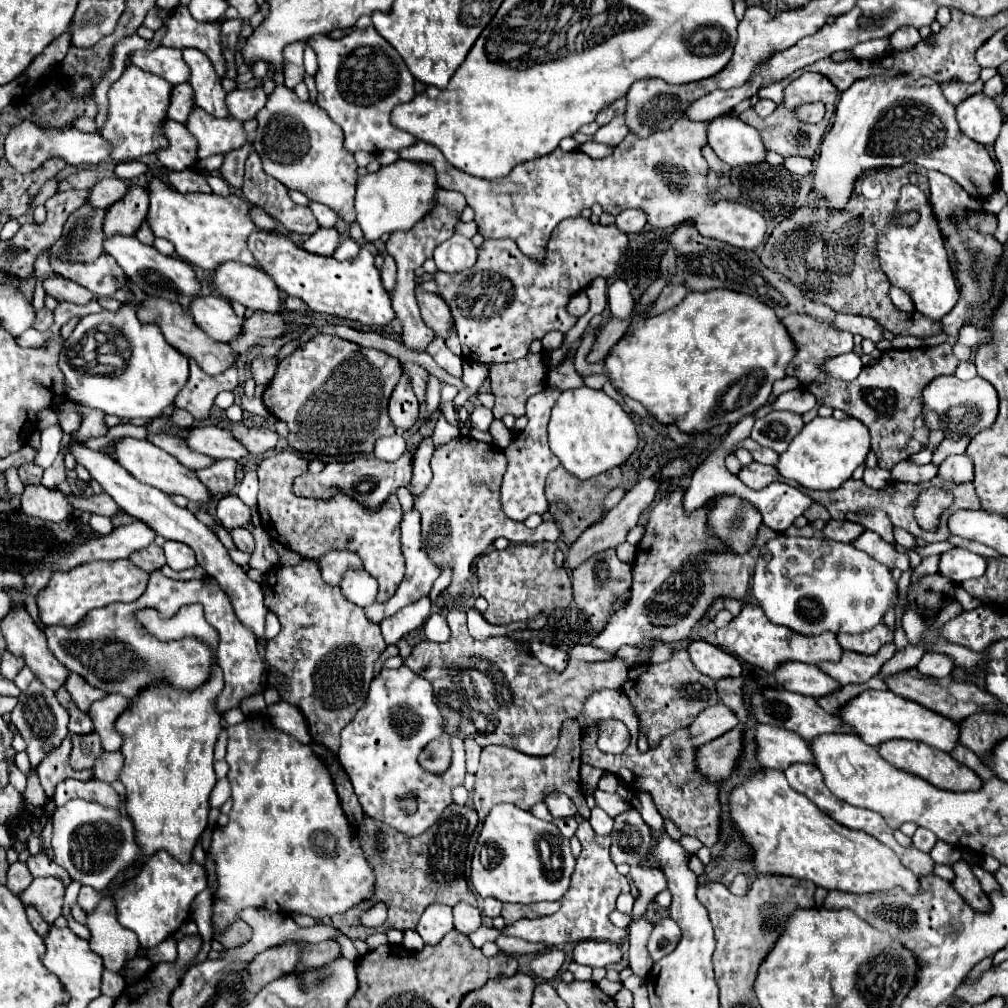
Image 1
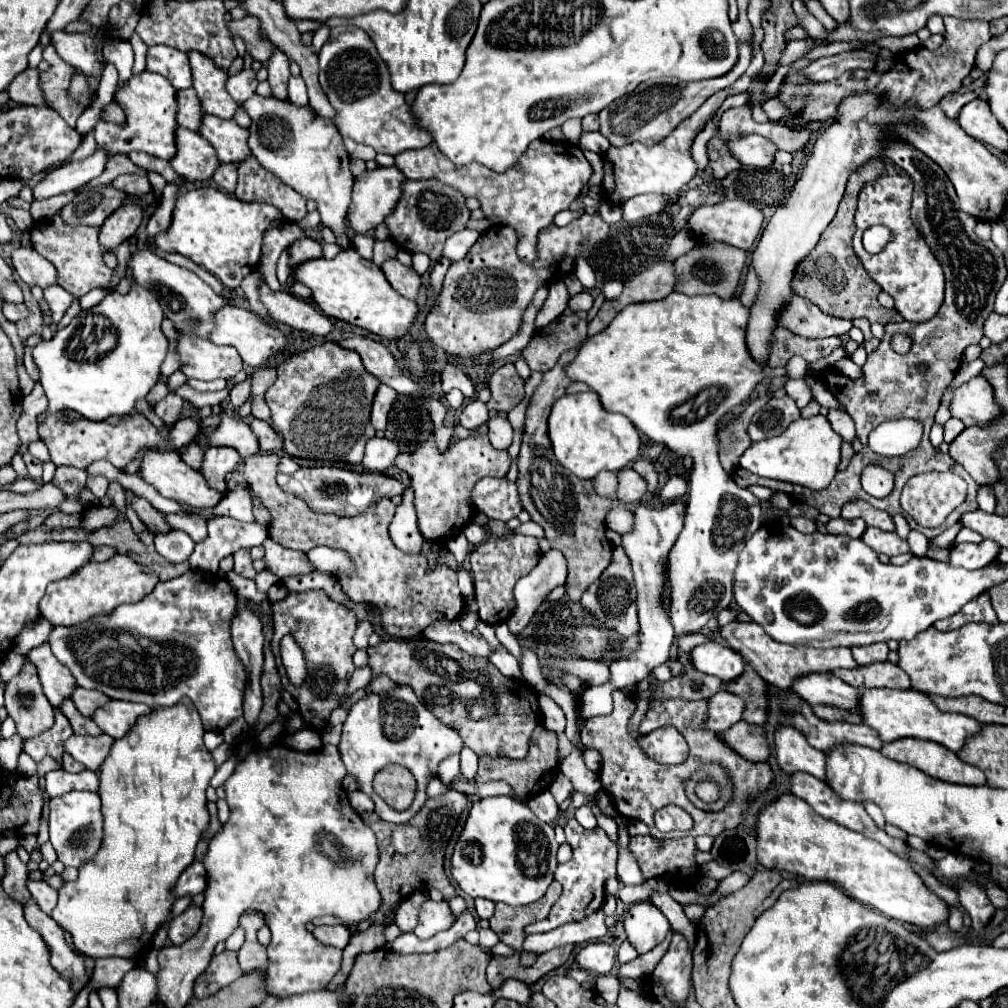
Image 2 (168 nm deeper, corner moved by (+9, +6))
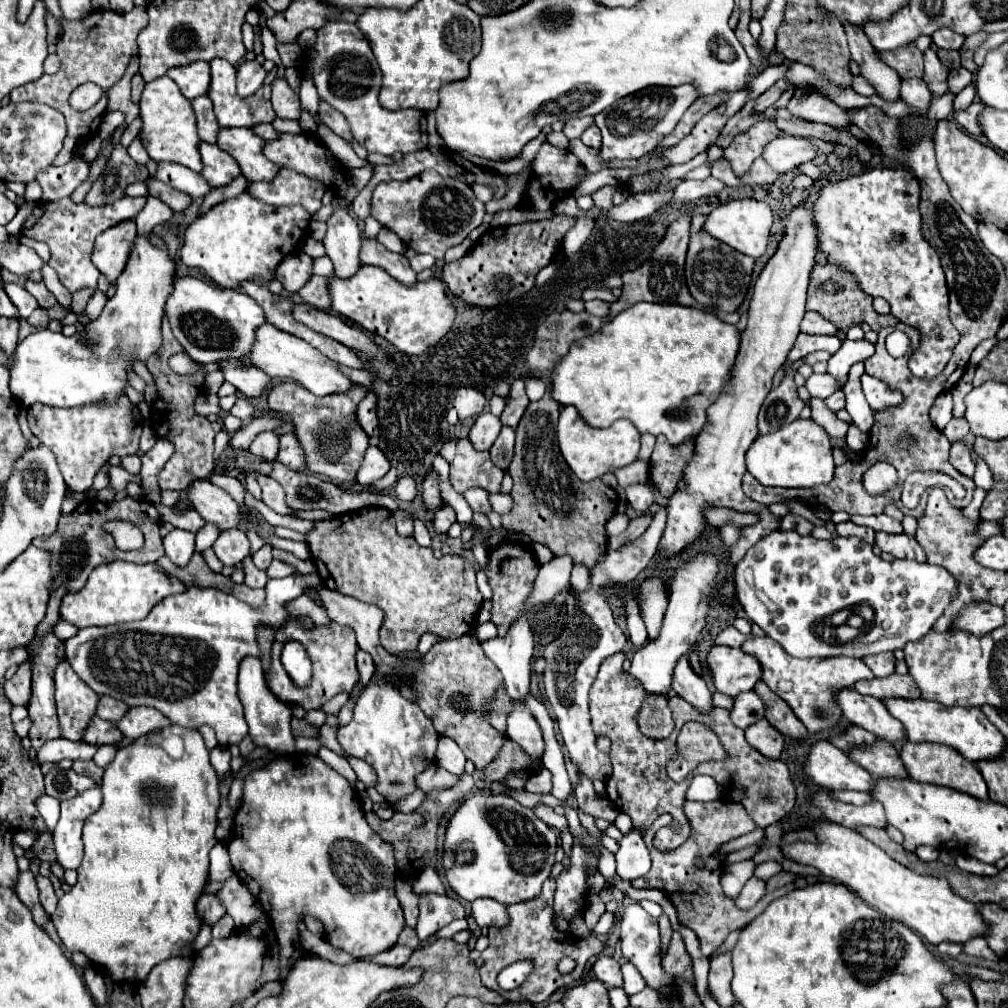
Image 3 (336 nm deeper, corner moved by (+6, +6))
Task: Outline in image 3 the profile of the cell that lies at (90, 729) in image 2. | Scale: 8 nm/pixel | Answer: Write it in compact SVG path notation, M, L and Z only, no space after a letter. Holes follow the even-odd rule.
M93 718L93 724L89 724L89 728L85 730L83 740L87 744L95 744L95 746L117 746L123 740L123 734L119 732L117 724L101 720L101 718Z

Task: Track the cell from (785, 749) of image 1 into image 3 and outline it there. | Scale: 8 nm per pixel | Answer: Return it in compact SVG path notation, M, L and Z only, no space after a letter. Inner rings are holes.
M831 742L813 746L805 770L815 784L827 790L861 790L871 794L875 788L873 776Z

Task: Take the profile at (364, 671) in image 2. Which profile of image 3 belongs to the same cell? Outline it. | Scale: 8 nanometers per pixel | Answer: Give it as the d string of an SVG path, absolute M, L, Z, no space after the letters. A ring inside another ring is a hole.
M341 692L341 694L337 694L329 704L323 704L323 708L321 708L321 710L323 710L325 714L337 714L337 712L341 710L341 706L347 702L347 698L349 698L349 696Z

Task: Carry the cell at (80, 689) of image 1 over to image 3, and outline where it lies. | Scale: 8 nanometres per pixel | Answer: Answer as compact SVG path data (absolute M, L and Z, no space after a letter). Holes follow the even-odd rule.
M101 696L99 706L97 706L97 716L109 722L119 722L127 714L129 706L121 700L115 700L111 696Z

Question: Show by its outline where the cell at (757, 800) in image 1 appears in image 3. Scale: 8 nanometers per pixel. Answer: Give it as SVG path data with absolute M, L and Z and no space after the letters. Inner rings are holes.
M835 822L815 824L817 836L821 836L819 844L791 844L789 848L783 848L783 854L787 858L799 864L815 866L825 878L847 886L871 908L887 914L891 920L905 924L929 944L965 944L975 936L985 938L989 926L985 926L985 920L981 918L977 906L955 894L945 878L935 878L909 870L851 828L845 828Z

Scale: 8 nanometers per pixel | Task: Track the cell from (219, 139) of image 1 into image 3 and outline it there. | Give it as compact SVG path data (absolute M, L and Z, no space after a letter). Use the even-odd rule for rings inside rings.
M221 128L217 146L239 162L243 176L249 182L273 180L281 170L279 164L273 164L263 156L265 140L259 138L251 128Z

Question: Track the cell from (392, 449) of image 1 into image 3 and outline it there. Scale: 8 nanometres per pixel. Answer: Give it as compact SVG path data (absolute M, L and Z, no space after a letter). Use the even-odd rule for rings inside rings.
M371 446L371 448L367 448L365 460L357 472L357 482L363 486L369 486L375 480L383 478L387 472L389 472L389 460L381 454L381 450L377 446Z

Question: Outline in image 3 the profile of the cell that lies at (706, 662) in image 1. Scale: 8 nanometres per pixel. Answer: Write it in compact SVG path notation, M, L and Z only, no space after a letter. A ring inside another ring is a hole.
M713 646L709 654L709 668L713 672L715 688L731 698L749 692L761 680L761 664L757 658L745 654L741 648Z

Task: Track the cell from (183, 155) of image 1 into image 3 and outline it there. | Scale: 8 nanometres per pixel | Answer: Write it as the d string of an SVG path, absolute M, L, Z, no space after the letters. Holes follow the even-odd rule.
M203 142L199 146L201 152L201 160L203 160L203 172L201 176L211 184L211 186L227 186L233 178L241 176L241 168L235 162L235 158L231 154L227 154L225 150L221 150L215 144L207 144Z

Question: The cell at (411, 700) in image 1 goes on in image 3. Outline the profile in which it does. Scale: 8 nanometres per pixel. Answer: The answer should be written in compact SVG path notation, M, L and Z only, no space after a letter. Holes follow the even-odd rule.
M379 678L361 692L353 708L353 720L339 728L337 740L349 756L361 758L375 768L379 778L377 790L391 802L397 802L417 790L415 774L423 772L435 760L439 736L421 708L401 696L399 684Z

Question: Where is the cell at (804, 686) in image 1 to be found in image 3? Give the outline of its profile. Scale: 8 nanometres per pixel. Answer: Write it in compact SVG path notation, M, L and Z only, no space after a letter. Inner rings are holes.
M845 690L837 694L837 702L841 704L845 718L855 726L873 732L877 738L897 748L907 742L903 724L887 712L881 700L873 700L873 696L861 696L855 690Z

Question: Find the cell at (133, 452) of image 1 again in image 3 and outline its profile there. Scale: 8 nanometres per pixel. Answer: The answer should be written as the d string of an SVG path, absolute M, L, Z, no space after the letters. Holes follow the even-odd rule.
M193 480L189 484L189 502L209 524L217 524L219 532L239 528L241 512L237 502L221 488L207 480Z

